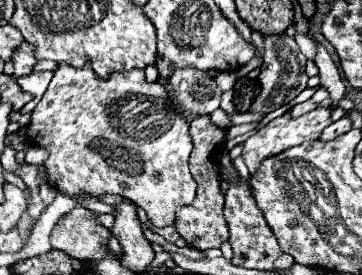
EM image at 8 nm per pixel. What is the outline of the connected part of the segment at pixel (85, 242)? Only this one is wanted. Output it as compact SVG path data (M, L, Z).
M76 207L66 213L50 235L52 249L60 249L72 259L102 259L110 231L98 225L96 213Z

